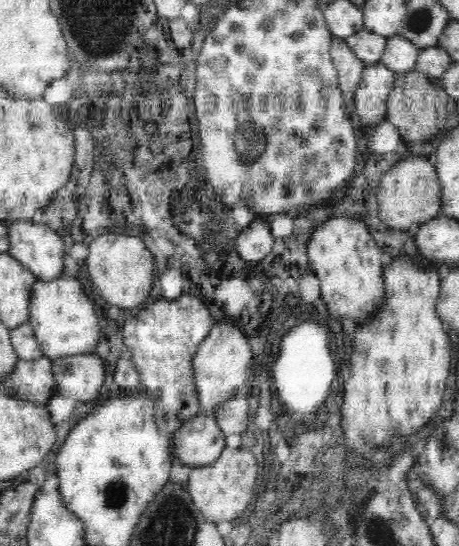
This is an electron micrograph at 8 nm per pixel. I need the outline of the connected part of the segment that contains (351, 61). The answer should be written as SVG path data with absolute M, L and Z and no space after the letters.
M343 38L332 39L330 56L338 71L340 90L345 93L357 91L365 64L360 62Z

